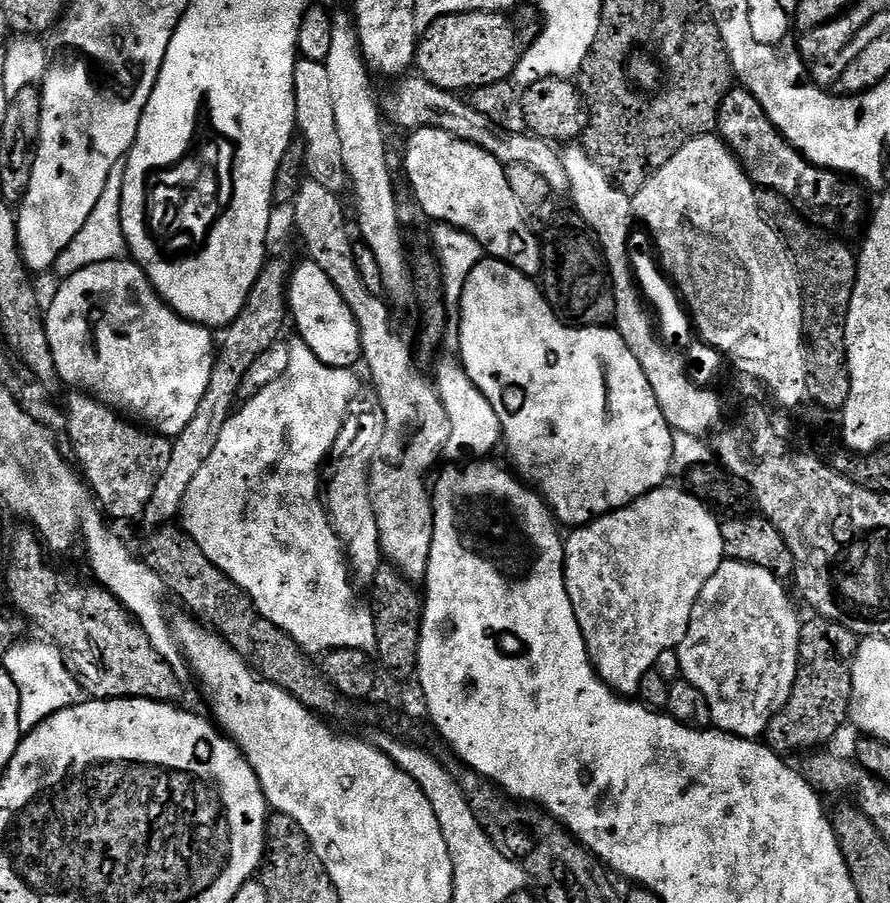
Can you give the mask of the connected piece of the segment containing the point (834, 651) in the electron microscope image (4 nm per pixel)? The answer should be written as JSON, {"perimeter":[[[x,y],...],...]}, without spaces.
{"perimeter":[[[813,615],[800,625],[800,669],[788,705],[770,722],[766,740],[781,754],[796,752],[799,748],[816,750],[840,727],[850,720],[852,710],[852,659],[858,647],[857,633],[846,626]]]}

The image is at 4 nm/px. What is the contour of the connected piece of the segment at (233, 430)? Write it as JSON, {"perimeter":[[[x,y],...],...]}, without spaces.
{"perimeter":[[[303,342],[293,343],[290,347],[290,366],[286,370],[286,374],[282,378],[278,378],[278,382],[270,382],[270,386],[266,386],[260,392],[255,392],[254,395],[247,397],[243,401],[244,405],[237,407],[235,411],[233,411],[232,415],[228,417],[228,421],[226,422],[226,426],[222,426],[222,434],[218,434],[218,442],[214,445],[214,451],[210,453],[210,458],[206,458],[206,466],[202,466],[202,470],[198,472],[198,478],[194,480],[194,486],[190,488],[188,491],[188,500],[190,503],[186,508],[186,517],[188,516],[188,522],[190,524],[191,539],[195,540],[197,544],[203,548],[205,554],[211,557],[219,557],[219,566],[222,571],[233,580],[238,587],[245,592],[248,596],[248,599],[252,601],[254,607],[256,607],[256,613],[263,619],[268,620],[272,623],[275,628],[278,630],[282,630],[298,645],[300,649],[303,650],[305,654],[313,654],[312,652],[320,652],[319,654],[327,654],[332,651],[334,648],[353,648],[354,650],[358,650],[359,652],[367,652],[371,653],[373,649],[376,647],[376,635],[374,634],[374,622],[372,621],[371,615],[364,614],[364,616],[359,616],[356,613],[356,597],[358,597],[358,592],[353,587],[353,578],[350,575],[350,565],[348,560],[346,559],[346,549],[345,545],[342,543],[342,537],[339,533],[336,532],[335,526],[332,524],[332,518],[329,515],[329,509],[326,507],[325,497],[322,495],[322,488],[320,492],[320,471],[323,470],[324,466],[329,463],[332,448],[335,445],[335,440],[338,438],[338,432],[340,427],[342,427],[344,420],[348,415],[348,403],[352,400],[353,396],[356,395],[358,391],[358,385],[356,385],[356,380],[352,377],[353,373],[346,368],[331,368],[330,366],[326,366],[322,362],[318,362],[316,358],[314,358],[314,354],[307,346],[304,345]]]}

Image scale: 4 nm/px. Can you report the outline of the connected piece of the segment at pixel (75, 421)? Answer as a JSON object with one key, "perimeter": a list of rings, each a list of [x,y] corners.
{"perimeter":[[[79,390],[71,394],[73,396],[68,400],[68,444],[76,455],[75,463],[91,495],[95,499],[97,496],[101,506],[116,520],[143,517],[158,486],[158,478],[162,470],[166,470],[166,462],[170,462],[172,440],[121,418],[111,408]]]}

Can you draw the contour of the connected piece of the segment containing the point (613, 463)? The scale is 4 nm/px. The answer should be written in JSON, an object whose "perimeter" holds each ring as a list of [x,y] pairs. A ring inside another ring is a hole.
{"perimeter":[[[485,258],[466,278],[466,286],[462,290],[460,299],[460,356],[459,363],[464,365],[464,373],[486,394],[486,402],[494,406],[494,414],[498,414],[498,422],[502,433],[503,443],[508,444],[512,456],[524,468],[532,471],[537,480],[539,491],[548,502],[549,508],[564,526],[579,526],[597,520],[608,512],[617,512],[619,508],[626,508],[638,498],[656,488],[665,487],[667,476],[672,472],[672,451],[674,450],[673,431],[666,422],[662,410],[658,406],[658,398],[654,398],[654,390],[650,390],[650,382],[646,382],[646,374],[642,374],[642,366],[638,366],[638,358],[630,354],[630,346],[617,332],[615,327],[601,326],[598,328],[578,328],[569,326],[553,312],[544,297],[541,285],[533,277],[523,276],[517,268],[512,268],[502,260]]]}

